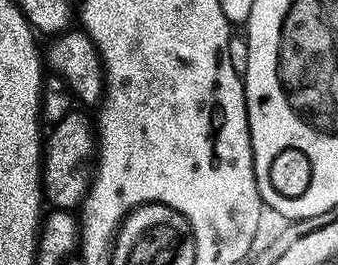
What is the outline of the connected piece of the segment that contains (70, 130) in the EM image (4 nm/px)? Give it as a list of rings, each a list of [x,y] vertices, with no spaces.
[[[72,109],[52,126],[44,142],[43,192],[46,202],[54,210],[76,210],[90,187],[91,166],[97,151],[97,137],[91,120]]]

